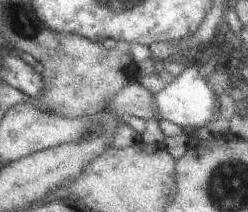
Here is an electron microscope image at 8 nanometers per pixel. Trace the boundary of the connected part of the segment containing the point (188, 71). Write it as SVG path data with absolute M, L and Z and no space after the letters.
M198 67L177 69L167 85L157 93L152 93L152 106L155 119L170 121L190 130L201 126L210 126L214 117L214 110L218 109L218 100L215 93L207 86L207 82L198 74Z

